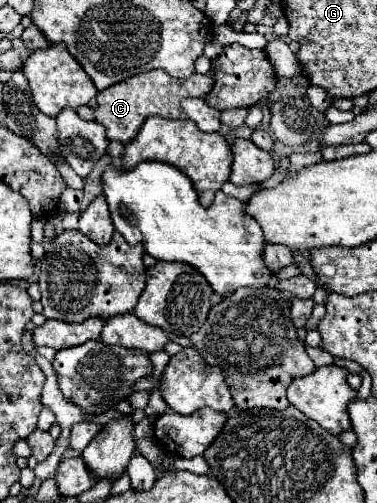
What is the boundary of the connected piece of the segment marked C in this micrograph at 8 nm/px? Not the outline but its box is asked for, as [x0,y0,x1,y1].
[76,70,214,144]

